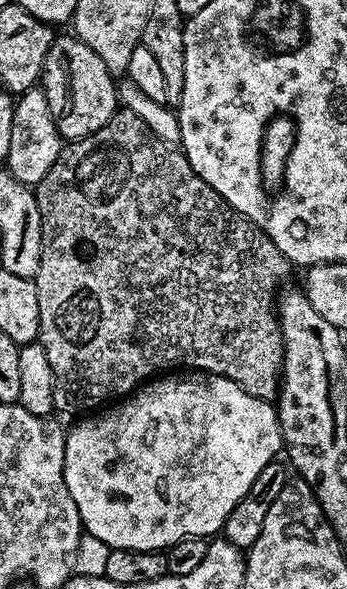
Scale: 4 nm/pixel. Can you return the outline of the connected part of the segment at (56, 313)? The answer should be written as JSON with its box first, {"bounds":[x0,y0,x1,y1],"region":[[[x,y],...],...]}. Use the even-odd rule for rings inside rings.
{"bounds":[33,109,289,416],"region":[[[125,109],[116,110],[105,124],[84,138],[68,141],[57,156],[57,164],[45,172],[45,180],[34,187],[37,208],[41,212],[41,268],[37,268],[33,279],[37,288],[37,304],[41,307],[41,328],[38,341],[49,356],[49,368],[53,368],[55,391],[53,400],[55,410],[63,414],[83,416],[88,412],[98,411],[156,377],[160,372],[171,372],[175,366],[191,366],[192,371],[204,374],[220,374],[233,380],[249,396],[254,398],[274,399],[283,381],[283,337],[279,327],[277,313],[277,295],[283,281],[287,278],[289,263],[279,251],[277,244],[255,223],[250,222],[241,212],[237,212],[227,203],[189,164],[182,149],[162,142],[159,137],[133,112]]]}

